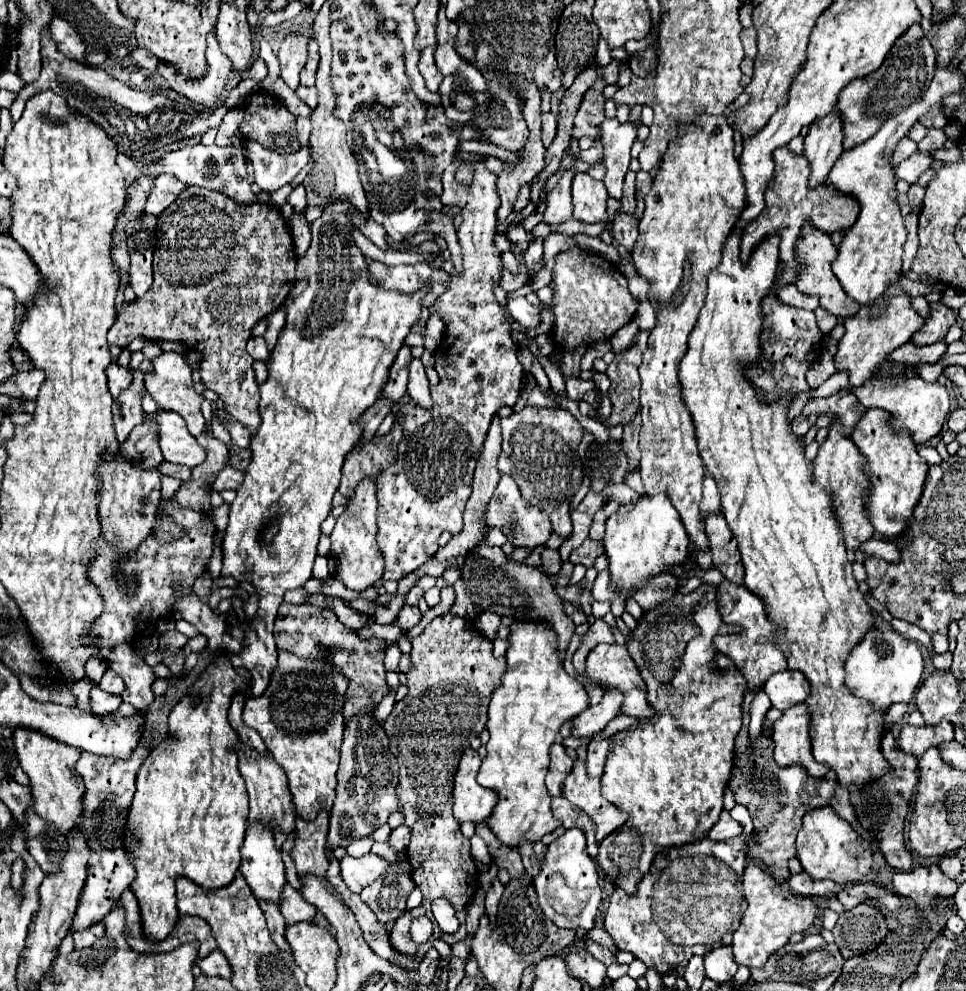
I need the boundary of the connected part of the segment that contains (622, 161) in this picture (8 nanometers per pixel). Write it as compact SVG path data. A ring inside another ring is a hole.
M616 117L604 119L600 123L602 129L602 143L604 143L604 165L606 177L604 185L610 197L622 197L622 181L630 165L630 147L636 141L636 123L626 121L620 123Z

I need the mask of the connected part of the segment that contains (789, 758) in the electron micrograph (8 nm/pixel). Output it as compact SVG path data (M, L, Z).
M806 703L790 707L784 711L782 719L774 723L774 759L780 767L802 765L812 777L824 777L830 767L820 765L812 757L812 737L810 737L810 711Z

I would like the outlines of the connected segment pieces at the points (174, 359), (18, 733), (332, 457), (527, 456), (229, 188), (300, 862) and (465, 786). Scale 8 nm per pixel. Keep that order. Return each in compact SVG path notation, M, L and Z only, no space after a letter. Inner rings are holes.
M162 351L158 357L152 359L152 363L154 363L154 369L150 373L146 373L146 379L144 379L146 391L154 397L154 401L158 403L160 409L180 413L188 425L188 431L192 435L200 435L204 431L204 423L206 423L202 417L202 411L200 411L200 403L204 401L204 397L200 393L196 393L196 389L194 389L192 365L188 363L188 359L174 351Z
M28 727L14 729L14 743L18 763L30 777L32 793L36 797L36 813L54 827L60 827L60 831L72 829L80 815L80 795L84 793L84 783L74 771L74 763L80 757L80 749L50 739L48 735L42 735L40 731Z
M332 201L324 207L322 215L310 223L312 243L308 253L298 259L296 267L298 275L304 275L308 281L308 287L286 307L286 325L270 353L268 379L260 385L262 399L258 411L262 425L256 437L250 441L252 461L244 473L244 483L238 489L238 497L230 505L230 523L222 541L222 575L232 575L242 581L242 573L250 573L250 581L256 585L260 595L258 617L262 619L255 618L245 631L247 641L244 651L230 655L232 667L248 669L252 673L250 691L254 697L264 693L270 683L270 675L278 665L278 647L272 637L272 627L282 597L288 589L298 589L312 577L320 523L332 509L332 497L340 483L342 463L348 451L362 437L358 419L368 407L372 407L372 403L376 403L384 385L388 383L396 353L404 345L410 327L420 319L420 301L430 289L430 283L424 283L414 293L402 293L396 289L386 291L382 285L370 279L366 255L356 247L356 243L352 243L354 225L350 221L350 207L352 205L348 201ZM274 517L278 517L280 531L270 545L262 545L260 525L266 525Z
M526 407L520 413L512 413L510 417L502 417L502 455L498 459L498 469L500 473L508 473L514 477L522 497L540 507L544 513L548 513L554 531L568 539L572 533L572 521L568 513L568 503L574 497L574 493L580 489L578 487L578 477L582 479L582 461L580 461L580 451L578 445L584 437L582 425L562 407Z
M188 145L178 151L170 151L160 157L160 165L152 169L154 175L162 173L172 173L186 185L198 185L206 189L214 189L220 193L226 193L234 201L242 205L252 205L256 203L256 195L250 189L248 175L246 175L246 157L242 147L218 147L218 145Z
M320 811L314 821L296 819L296 845L292 849L292 859L300 877L318 875L324 877L328 869L328 859L324 855L328 835L328 811Z
M468 747L462 755L462 761L454 779L454 817L462 821L480 823L492 815L492 809L498 803L498 793L494 789L484 789L476 783L476 775L480 769L478 751Z

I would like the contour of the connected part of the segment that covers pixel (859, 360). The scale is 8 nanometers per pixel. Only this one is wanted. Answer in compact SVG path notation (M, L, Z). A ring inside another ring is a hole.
M894 281L890 285L888 293L890 293L890 303L888 303L888 309L884 311L884 315L880 315L880 319L870 321L868 311L864 311L864 307L860 307L858 315L844 319L846 333L838 343L836 369L846 369L850 373L852 387L860 387L866 379L870 379L874 375L874 369L886 359L886 355L890 351L894 351L896 347L908 343L910 337L914 335L914 331L918 331L924 325L924 317L918 315L918 311L912 307L912 295L902 291L900 281Z

